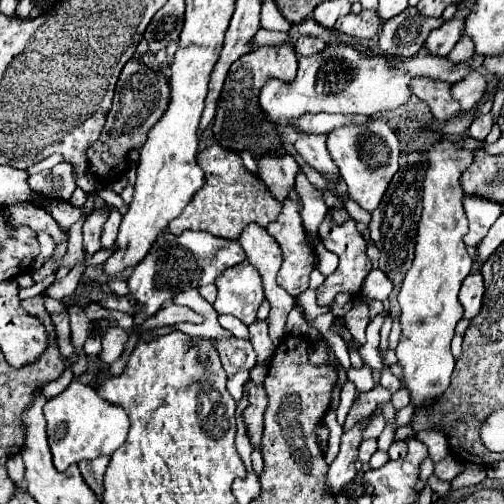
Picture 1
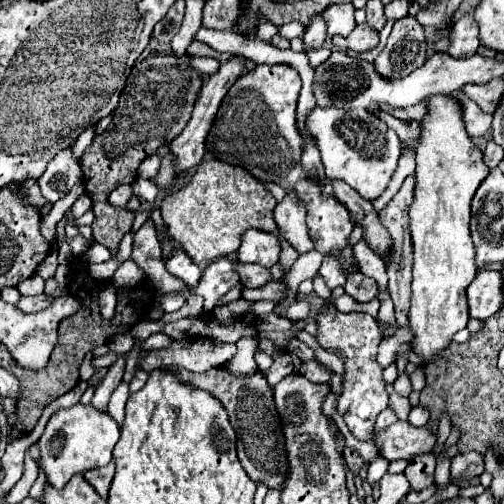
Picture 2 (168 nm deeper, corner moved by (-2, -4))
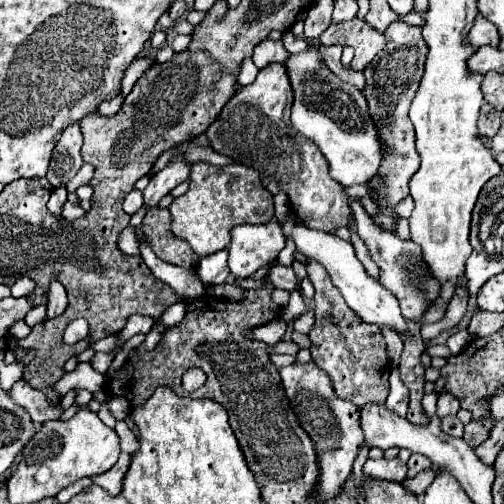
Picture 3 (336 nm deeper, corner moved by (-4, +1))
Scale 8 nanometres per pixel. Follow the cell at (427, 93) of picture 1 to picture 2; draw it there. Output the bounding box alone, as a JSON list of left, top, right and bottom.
[449,91,491,137]

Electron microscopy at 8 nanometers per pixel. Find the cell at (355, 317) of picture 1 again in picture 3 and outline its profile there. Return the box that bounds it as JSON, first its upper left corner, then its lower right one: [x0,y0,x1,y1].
[307,258,389,408]

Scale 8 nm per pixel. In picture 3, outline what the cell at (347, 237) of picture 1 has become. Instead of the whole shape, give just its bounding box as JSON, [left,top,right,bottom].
[207,64,351,230]

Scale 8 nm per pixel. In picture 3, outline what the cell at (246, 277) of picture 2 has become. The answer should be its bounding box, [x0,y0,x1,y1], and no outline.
[267,264,299,292]

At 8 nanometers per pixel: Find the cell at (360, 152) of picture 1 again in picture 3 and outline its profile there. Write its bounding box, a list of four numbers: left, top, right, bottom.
[285,46,381,186]

